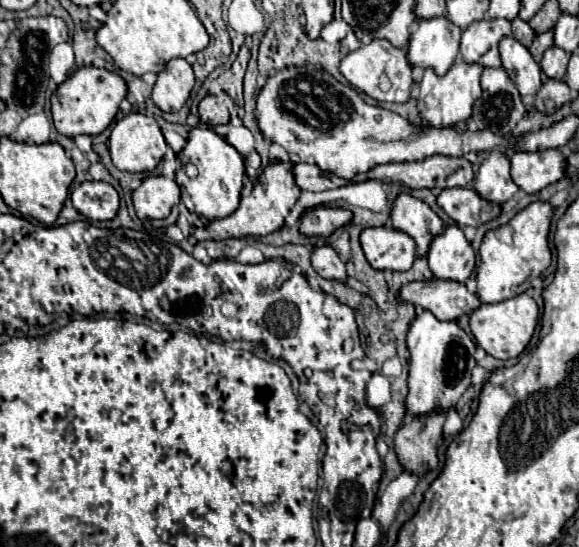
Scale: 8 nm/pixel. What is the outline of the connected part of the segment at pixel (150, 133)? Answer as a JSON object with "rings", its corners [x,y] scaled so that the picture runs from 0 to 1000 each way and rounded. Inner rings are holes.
{"rings":[[[225,207],[225,210],[211,214],[207,221],[200,221],[193,247],[190,247],[187,272],[193,283],[193,298],[207,313],[249,316],[249,313],[263,313],[273,302],[273,294],[283,287],[290,265],[283,258],[283,247],[280,247],[273,225],[266,221],[266,214],[256,214],[245,207]]]}

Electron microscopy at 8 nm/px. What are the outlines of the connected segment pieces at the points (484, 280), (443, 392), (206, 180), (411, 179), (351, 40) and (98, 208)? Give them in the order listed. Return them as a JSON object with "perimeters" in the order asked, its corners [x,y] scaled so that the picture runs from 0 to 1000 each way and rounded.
{"perimeters":[[[[922,367],[915,371],[905,386],[891,389],[877,411],[864,415],[864,419],[850,419],[836,430],[836,441],[832,441],[832,452],[829,452],[829,466],[832,466],[832,481],[822,495],[822,514],[826,514],[826,543],[832,554],[860,554],[860,550],[870,550],[870,547],[881,547],[881,543],[891,543],[895,539],[895,528],[902,532],[905,525],[898,525],[902,517],[929,506],[943,488],[950,488],[950,477],[953,477],[953,463],[950,463],[950,452],[946,452],[946,426],[950,426],[950,404],[953,404],[953,393],[957,393],[957,378],[946,371],[946,367]]],[[[729,569],[708,590],[701,627],[708,642],[701,748],[715,759],[729,759],[750,748],[774,751],[784,744],[812,704],[812,682],[822,667],[819,623],[805,612],[801,601],[794,601],[788,587],[756,587],[746,580],[746,572]]],[[[335,232],[325,243],[321,269],[307,280],[314,298],[335,298],[342,305],[342,324],[325,327],[321,320],[304,327],[307,338],[328,356],[335,371],[339,393],[352,393],[356,400],[383,400],[394,397],[411,382],[415,371],[415,346],[421,335],[421,287],[377,243],[359,232]]],[[[739,287],[715,298],[667,298],[653,302],[632,316],[618,316],[615,331],[625,327],[677,327],[698,335],[712,346],[770,346],[770,342],[805,342],[819,327],[815,298],[801,287]]],[[[604,57],[591,75],[587,75],[587,97],[591,97],[591,104],[594,101],[601,101],[604,93],[615,93],[622,86],[622,75],[611,68],[611,60]]],[[[145,331],[121,356],[135,389],[159,404],[187,404],[204,389],[204,353],[183,331]]]]}

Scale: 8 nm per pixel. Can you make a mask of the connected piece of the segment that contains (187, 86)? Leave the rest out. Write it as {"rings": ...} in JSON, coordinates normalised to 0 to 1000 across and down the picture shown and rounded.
{"rings":[[[297,108],[273,133],[263,181],[280,203],[311,203],[335,159],[335,130],[321,108]]]}

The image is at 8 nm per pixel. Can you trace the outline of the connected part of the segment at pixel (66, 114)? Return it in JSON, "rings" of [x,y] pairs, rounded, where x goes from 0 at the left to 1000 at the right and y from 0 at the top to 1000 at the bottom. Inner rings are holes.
{"rings":[[[169,122],[131,126],[111,152],[100,155],[97,170],[88,176],[88,205],[97,239],[114,250],[131,250],[142,243],[149,247],[176,243],[200,214],[207,185],[218,177],[218,163],[221,159],[204,133]]]}

